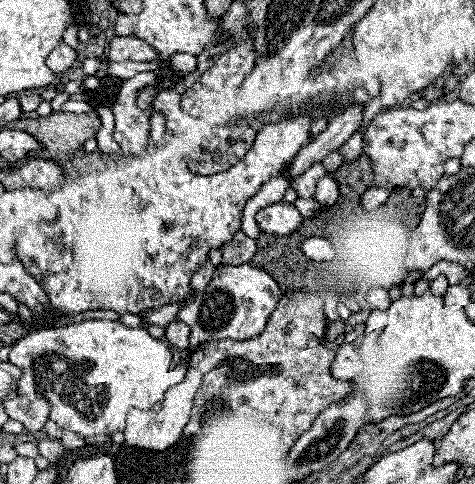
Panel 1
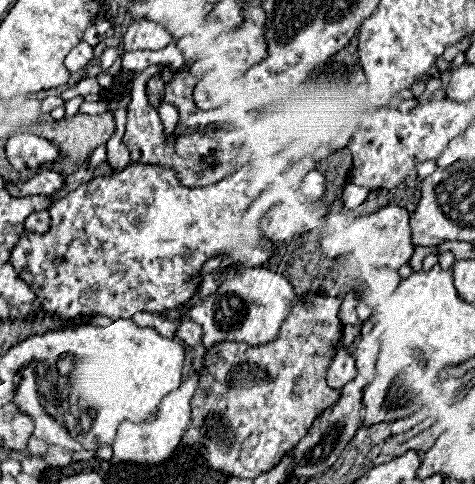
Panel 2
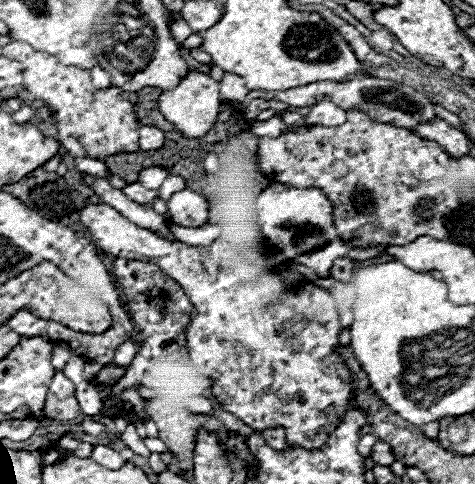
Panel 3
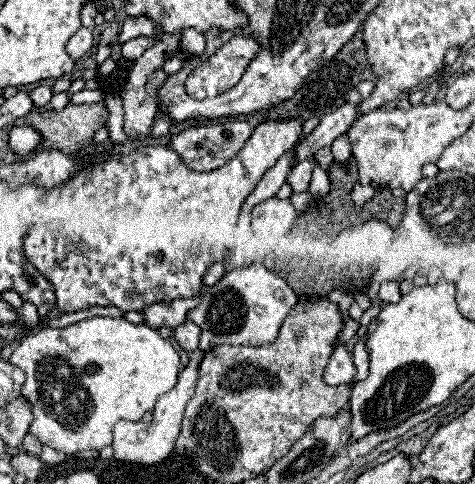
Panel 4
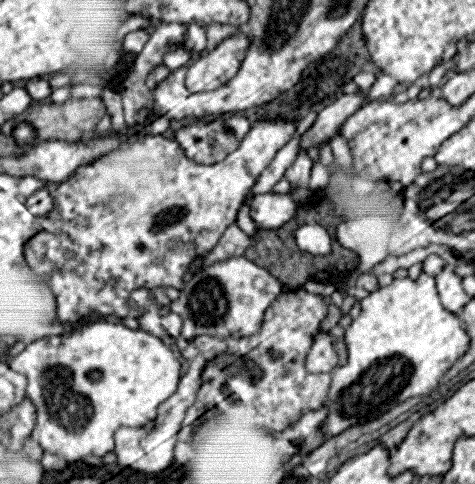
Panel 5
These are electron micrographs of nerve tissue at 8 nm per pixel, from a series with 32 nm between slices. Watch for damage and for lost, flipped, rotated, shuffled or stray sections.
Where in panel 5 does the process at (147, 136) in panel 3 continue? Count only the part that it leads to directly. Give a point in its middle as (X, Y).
(361, 187)

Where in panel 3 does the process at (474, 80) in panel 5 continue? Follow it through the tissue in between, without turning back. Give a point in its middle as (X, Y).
(4, 71)

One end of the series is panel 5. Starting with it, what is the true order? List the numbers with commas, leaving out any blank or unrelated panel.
5, 4, 1, 2, 3

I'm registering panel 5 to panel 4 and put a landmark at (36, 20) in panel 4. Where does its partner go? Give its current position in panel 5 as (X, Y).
(35, 13)

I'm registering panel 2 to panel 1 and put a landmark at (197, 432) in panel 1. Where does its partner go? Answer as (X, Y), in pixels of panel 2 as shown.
(195, 442)

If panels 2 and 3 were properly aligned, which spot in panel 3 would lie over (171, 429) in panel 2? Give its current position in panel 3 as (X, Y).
(439, 253)

